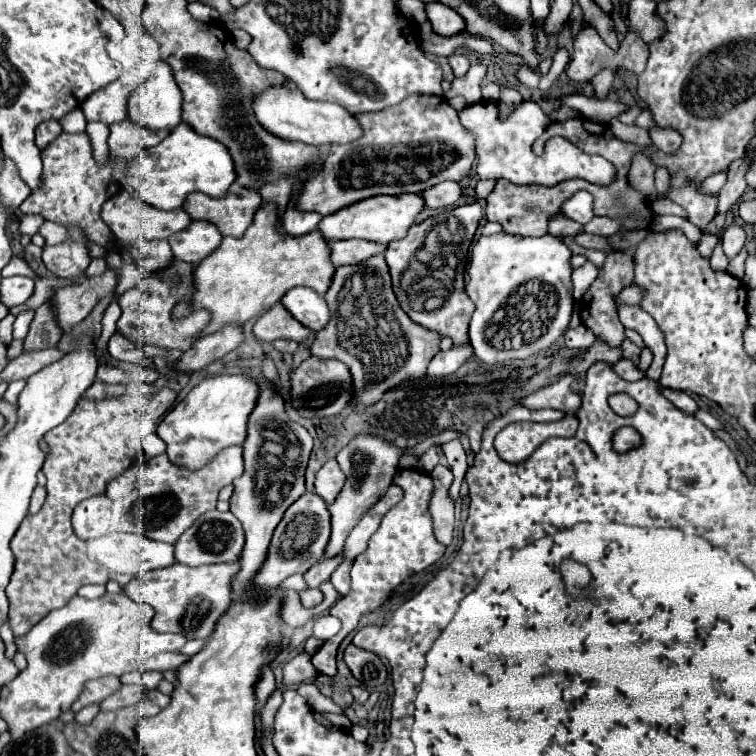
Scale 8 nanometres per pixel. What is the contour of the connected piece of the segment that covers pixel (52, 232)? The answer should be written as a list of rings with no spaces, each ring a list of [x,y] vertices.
[[[45,221],[39,229],[39,233],[48,233],[48,245],[61,244],[68,238],[65,227],[54,222]]]

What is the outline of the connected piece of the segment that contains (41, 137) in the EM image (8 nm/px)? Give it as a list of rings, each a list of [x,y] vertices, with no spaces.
[[[47,120],[37,126],[37,138],[35,144],[39,150],[45,150],[57,136],[61,134],[61,124],[57,120]]]

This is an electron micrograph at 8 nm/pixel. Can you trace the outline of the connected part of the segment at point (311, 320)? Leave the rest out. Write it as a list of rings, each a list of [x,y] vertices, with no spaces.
[[[291,288],[281,304],[293,314],[295,320],[299,320],[303,326],[307,326],[313,332],[319,332],[327,326],[331,314],[329,314],[329,306],[325,302],[323,296],[319,296],[313,288]]]

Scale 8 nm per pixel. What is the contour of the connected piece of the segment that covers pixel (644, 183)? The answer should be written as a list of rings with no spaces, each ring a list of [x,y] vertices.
[[[635,154],[631,170],[629,170],[629,182],[633,188],[641,190],[647,198],[655,198],[655,186],[653,186],[653,174],[655,174],[655,164],[643,154]]]

